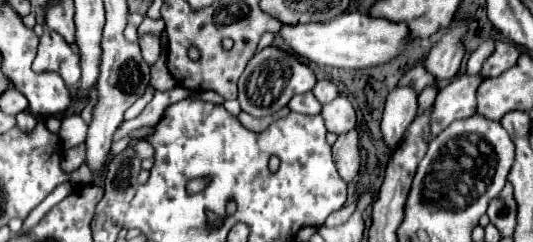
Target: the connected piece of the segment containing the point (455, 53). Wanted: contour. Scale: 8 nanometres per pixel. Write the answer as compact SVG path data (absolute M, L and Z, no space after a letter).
M466 24L458 28L450 28L440 42L430 50L424 66L436 80L450 80L458 74L462 58L464 58L464 46L462 46L462 34L466 30Z

